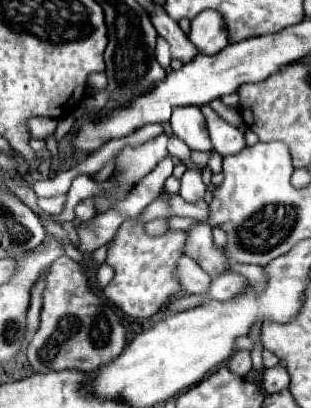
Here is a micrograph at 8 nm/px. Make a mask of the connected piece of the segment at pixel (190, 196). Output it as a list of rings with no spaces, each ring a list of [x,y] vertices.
[[[185,171],[183,177],[181,177],[181,191],[179,195],[189,201],[189,203],[195,203],[195,201],[201,201],[203,195],[205,195],[207,187],[205,183],[201,181],[201,173],[199,171]]]

